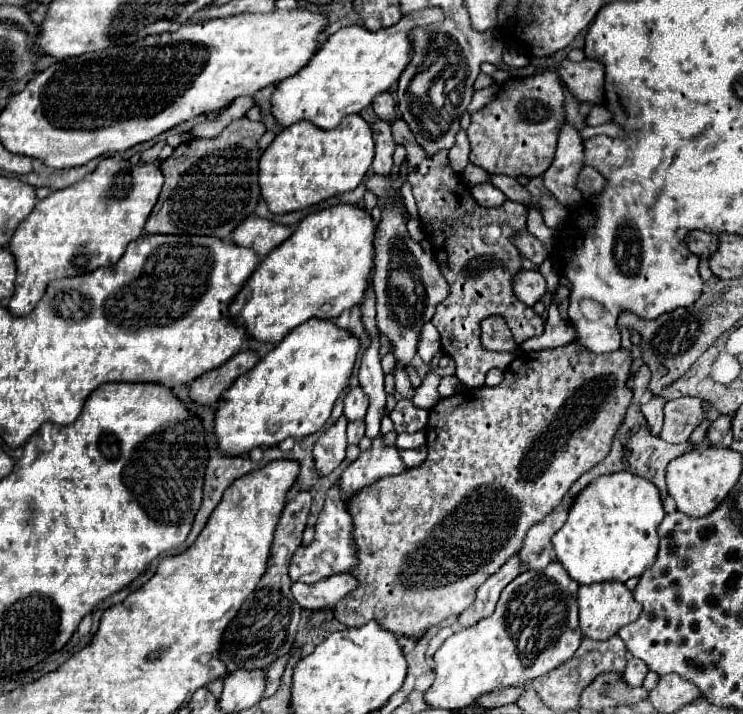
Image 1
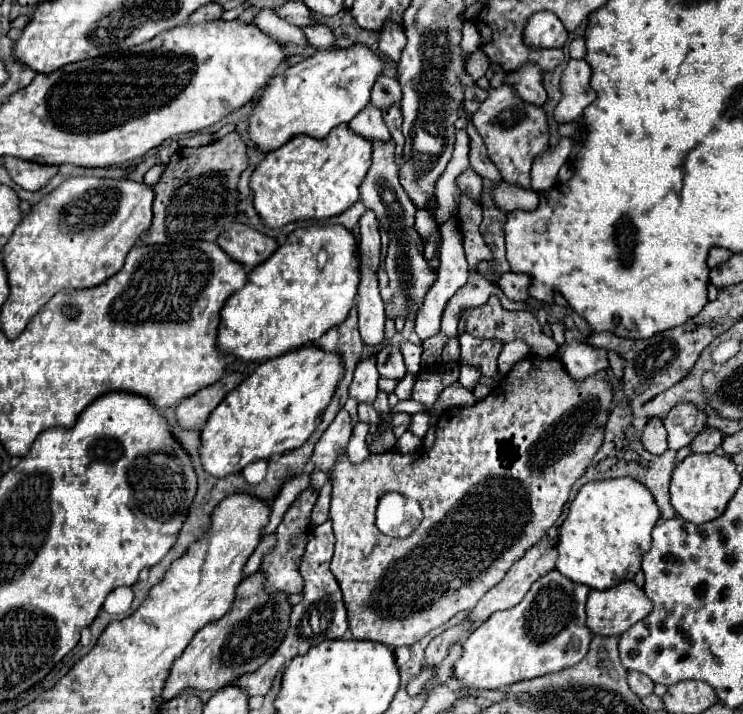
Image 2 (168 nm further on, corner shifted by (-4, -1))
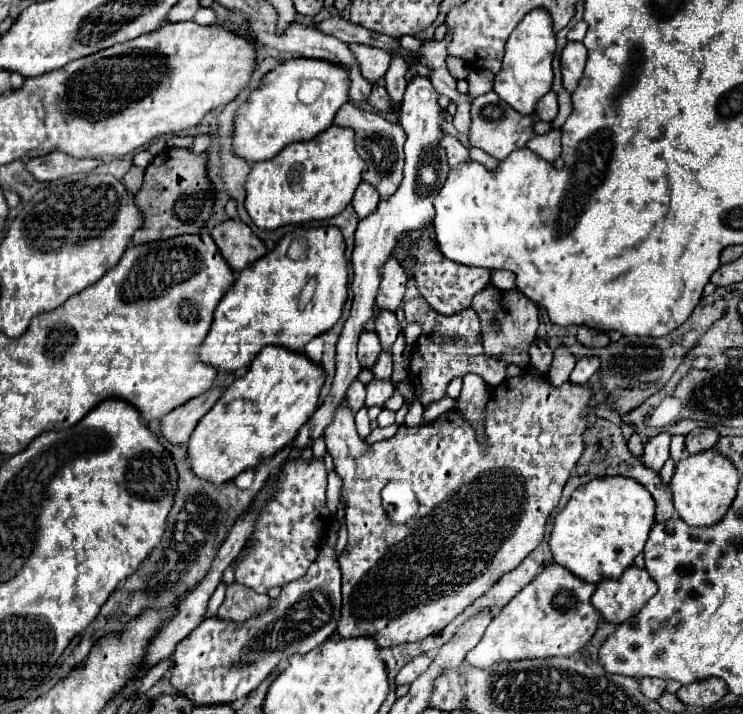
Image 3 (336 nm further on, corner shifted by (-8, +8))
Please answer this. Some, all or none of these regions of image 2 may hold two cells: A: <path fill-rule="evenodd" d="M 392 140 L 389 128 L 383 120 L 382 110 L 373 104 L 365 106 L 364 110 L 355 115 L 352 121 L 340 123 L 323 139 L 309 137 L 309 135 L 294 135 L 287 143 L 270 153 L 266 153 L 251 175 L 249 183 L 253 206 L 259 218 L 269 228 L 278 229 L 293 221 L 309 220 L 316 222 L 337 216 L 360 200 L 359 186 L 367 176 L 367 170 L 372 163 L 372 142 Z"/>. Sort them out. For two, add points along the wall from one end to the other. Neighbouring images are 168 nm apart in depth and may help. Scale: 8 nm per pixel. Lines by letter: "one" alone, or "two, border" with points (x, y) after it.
A: two, border (347, 125), (360, 133), (372, 141)

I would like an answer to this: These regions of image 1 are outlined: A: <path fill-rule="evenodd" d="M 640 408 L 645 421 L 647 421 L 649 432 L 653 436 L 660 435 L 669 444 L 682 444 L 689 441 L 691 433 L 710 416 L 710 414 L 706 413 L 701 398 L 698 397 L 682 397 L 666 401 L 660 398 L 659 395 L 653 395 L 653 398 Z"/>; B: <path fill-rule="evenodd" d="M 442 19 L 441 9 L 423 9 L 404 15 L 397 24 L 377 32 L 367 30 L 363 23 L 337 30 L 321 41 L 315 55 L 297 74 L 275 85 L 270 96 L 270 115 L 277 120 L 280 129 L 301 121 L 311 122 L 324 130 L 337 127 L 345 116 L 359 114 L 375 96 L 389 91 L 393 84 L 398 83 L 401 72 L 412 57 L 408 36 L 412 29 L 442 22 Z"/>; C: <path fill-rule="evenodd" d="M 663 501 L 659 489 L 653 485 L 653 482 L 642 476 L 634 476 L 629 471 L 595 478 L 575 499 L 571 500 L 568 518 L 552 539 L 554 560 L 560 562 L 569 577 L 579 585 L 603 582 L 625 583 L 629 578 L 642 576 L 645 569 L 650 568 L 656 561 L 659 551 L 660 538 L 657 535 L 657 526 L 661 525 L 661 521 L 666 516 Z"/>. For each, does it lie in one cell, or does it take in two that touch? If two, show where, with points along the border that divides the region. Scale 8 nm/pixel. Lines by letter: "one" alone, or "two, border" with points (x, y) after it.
A: two, border (666, 401), (662, 408), (663, 421), (660, 434)
B: one
C: one

